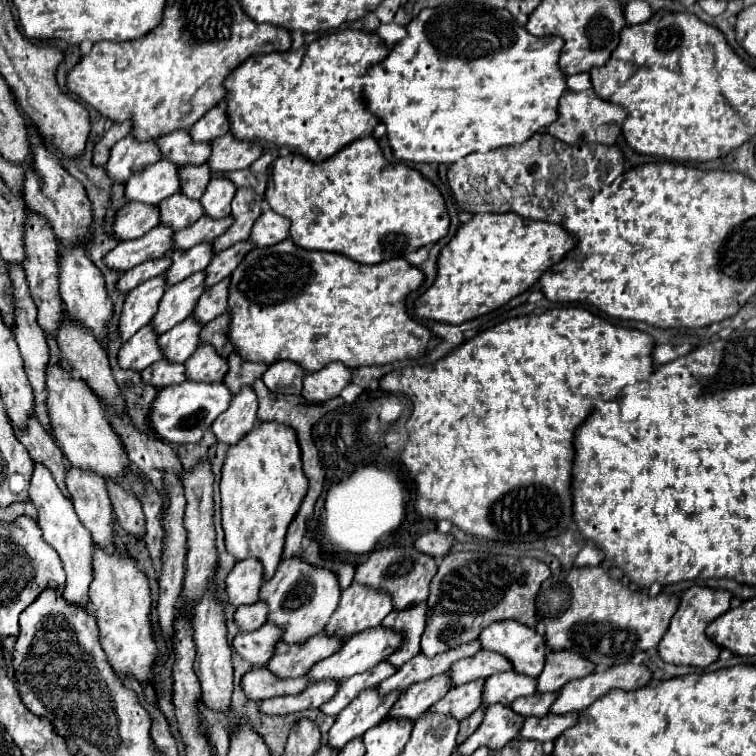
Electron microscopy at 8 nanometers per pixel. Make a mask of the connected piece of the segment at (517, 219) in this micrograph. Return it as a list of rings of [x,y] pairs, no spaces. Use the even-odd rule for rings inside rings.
[[[478,213],[468,223],[464,223],[452,241],[442,249],[438,257],[438,277],[434,285],[416,301],[416,315],[460,325],[464,321],[496,311],[516,295],[530,289],[540,279],[540,275],[552,265],[560,263],[560,257],[564,257],[572,247],[576,247],[576,239],[556,223],[552,225],[548,221],[530,221],[516,213]]]

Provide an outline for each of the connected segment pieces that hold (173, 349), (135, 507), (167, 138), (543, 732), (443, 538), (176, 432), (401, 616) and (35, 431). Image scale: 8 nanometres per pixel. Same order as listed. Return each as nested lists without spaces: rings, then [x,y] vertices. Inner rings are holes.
[[[188,317],[186,321],[172,327],[168,333],[160,335],[160,347],[164,351],[164,357],[176,363],[184,363],[200,345],[200,327],[204,327],[194,317]]]
[[[106,481],[106,487],[108,487],[108,495],[112,499],[112,507],[120,527],[128,535],[142,539],[146,535],[146,527],[144,527],[144,513],[142,513],[140,501],[134,495],[130,495],[120,483]]]
[[[186,129],[162,135],[158,139],[158,145],[162,149],[162,159],[168,159],[168,161],[176,163],[178,167],[188,165],[188,163],[202,165],[208,161],[208,155],[210,155],[210,143],[192,141],[190,133]]]
[[[548,713],[546,717],[528,717],[520,737],[522,739],[534,739],[534,741],[556,741],[568,727],[574,727],[578,719],[578,713],[568,715],[556,715]]]
[[[432,531],[432,533],[426,533],[426,535],[418,537],[418,541],[416,541],[414,545],[416,545],[416,549],[420,549],[422,553],[440,559],[440,557],[444,557],[444,555],[452,549],[454,537],[452,537],[450,533]]]
[[[184,381],[176,387],[164,387],[158,397],[152,403],[150,409],[150,425],[152,429],[166,441],[172,443],[196,443],[202,439],[206,427],[212,425],[212,421],[224,413],[230,405],[232,393],[224,383],[192,383]]]
[[[418,603],[416,607],[410,607],[406,611],[392,611],[384,617],[382,627],[386,629],[396,629],[404,633],[404,643],[402,647],[388,657],[388,661],[394,667],[404,665],[406,661],[410,661],[412,657],[416,657],[420,653],[420,637],[426,625],[426,603]]]
[[[36,415],[30,417],[28,421],[28,427],[24,431],[20,429],[14,429],[16,431],[16,437],[18,441],[26,447],[26,451],[30,453],[30,457],[36,461],[36,463],[42,463],[54,477],[56,485],[60,487],[60,491],[68,495],[66,491],[66,485],[64,485],[64,477],[66,477],[66,467],[64,467],[64,455],[62,451],[58,449],[56,441],[44,431],[44,427],[40,425],[40,421],[36,419]]]

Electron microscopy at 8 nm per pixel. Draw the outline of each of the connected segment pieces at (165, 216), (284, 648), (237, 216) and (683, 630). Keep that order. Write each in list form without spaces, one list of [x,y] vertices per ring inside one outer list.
[[[176,193],[160,203],[160,215],[164,225],[170,225],[174,231],[178,231],[198,221],[204,215],[204,209],[200,207],[198,199],[188,199],[186,195]]]
[[[324,633],[314,635],[312,639],[308,639],[308,643],[300,645],[288,645],[280,641],[276,645],[274,657],[268,661],[268,669],[278,677],[306,675],[312,663],[334,655],[340,649],[340,643],[344,643],[344,639],[328,639],[328,635]]]
[[[250,187],[238,189],[238,193],[232,201],[234,225],[214,241],[214,249],[224,251],[224,249],[232,247],[234,243],[246,241],[250,237],[252,223],[256,223],[256,219],[262,215],[262,203],[264,203],[264,197],[260,197],[254,189],[250,189]]]
[[[702,585],[690,587],[682,595],[680,607],[670,619],[670,627],[666,635],[658,643],[660,657],[666,663],[694,665],[694,667],[708,667],[712,661],[716,661],[720,655],[720,647],[706,637],[706,627],[710,621],[714,621],[716,617],[724,615],[730,609],[730,601],[732,601],[732,593],[726,589],[712,589],[712,587],[702,587]]]

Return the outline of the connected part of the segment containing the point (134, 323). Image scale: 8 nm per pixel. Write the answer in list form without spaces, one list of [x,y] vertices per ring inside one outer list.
[[[158,275],[130,291],[130,295],[126,297],[122,317],[120,317],[120,327],[118,327],[122,341],[128,341],[138,329],[150,323],[166,289],[168,289],[166,275]]]

